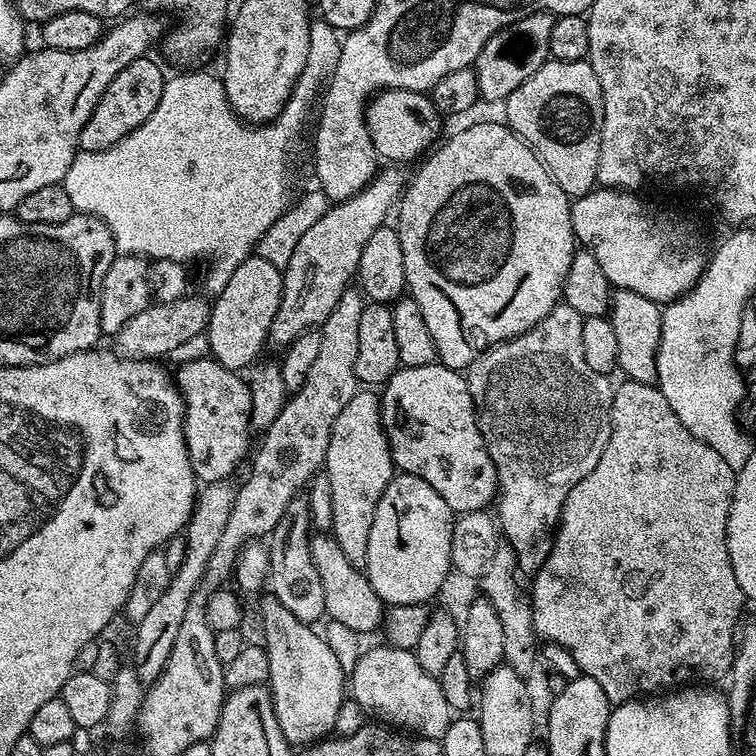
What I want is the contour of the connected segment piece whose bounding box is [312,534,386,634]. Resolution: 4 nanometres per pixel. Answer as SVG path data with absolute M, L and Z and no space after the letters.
M316 534L312 537L312 557L314 566L318 566L318 579L322 582L322 595L326 597L324 611L328 620L342 622L350 630L358 634L372 632L381 627L386 605L379 594L370 586L367 575L346 554L342 554L342 546L336 544L331 535Z

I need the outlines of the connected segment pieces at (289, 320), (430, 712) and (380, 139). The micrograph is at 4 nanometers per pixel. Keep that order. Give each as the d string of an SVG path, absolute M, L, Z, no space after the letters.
M381 167L364 189L348 200L333 203L328 212L299 239L289 264L282 269L281 302L267 337L272 344L287 346L303 332L319 329L330 310L338 306L338 298L342 298L342 294L353 283L366 238L370 238L374 230L385 227L387 220L384 219L388 211L397 207L404 194L406 176L396 168L399 167Z
M372 648L361 651L360 659L350 668L350 696L363 706L365 713L372 712L377 721L403 730L408 734L424 736L427 740L443 741L450 730L454 713L437 677L426 674L418 666L415 651L407 648Z
M390 88L373 96L364 110L364 121L372 145L376 148L377 157L384 162L416 159L419 161L437 143L436 135L440 132L440 120L441 113L436 111L431 95L397 88Z

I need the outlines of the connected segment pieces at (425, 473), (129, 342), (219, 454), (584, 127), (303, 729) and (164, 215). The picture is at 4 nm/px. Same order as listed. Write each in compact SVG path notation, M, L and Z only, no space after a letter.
M439 362L430 366L414 366L413 368L401 368L388 379L388 383L383 385L382 391L379 393L380 398L380 417L382 418L382 426L384 432L388 436L388 445L392 447L392 463L405 476L417 476L426 482L430 482L430 486L434 486L434 490L438 490L438 494L442 494L442 498L446 498L446 506L452 508L453 513L463 514L465 512L482 512L497 499L498 485L496 483L496 467L488 453L488 447L484 441L484 435L480 432L480 423L476 420L476 407L470 398L470 390L468 389L468 381L457 369L448 368Z
M185 294L180 300L170 301L168 303L152 302L149 303L146 310L142 310L142 314L138 314L126 324L122 326L120 332L115 333L115 347L118 349L121 357L129 360L156 360L164 358L160 356L168 356L175 348L180 348L183 344L188 344L196 335L203 333L208 327L210 304L204 301L200 296L192 296Z
M213 358L207 360L188 360L177 371L174 383L184 398L184 440L188 444L190 466L197 481L204 484L218 484L232 478L236 467L245 460L250 452L248 432L252 415L252 399L248 389L248 380L239 371L232 371Z
M549 58L541 68L534 70L518 90L509 94L503 101L502 108L508 117L506 123L521 140L531 146L532 151L544 164L544 169L558 182L561 190L569 198L585 196L597 187L598 154L602 142L602 118L604 117L604 99L598 74L594 74L592 65L587 60L562 62Z
M271 594L265 595L260 604L260 624L264 627L262 645L270 660L266 684L272 689L274 714L282 734L293 746L307 746L331 737L338 706L346 698L346 672L334 650L313 625L294 618Z
M316 18L311 21L309 26L308 64L305 66L304 72L297 78L296 84L292 88L292 93L289 95L288 101L285 102L281 112L273 120L268 123L261 123L259 126L253 126L236 115L227 100L226 90L219 75L211 76L208 72L196 72L200 70L185 71L188 72L185 76L169 75L164 81L164 89L162 90L162 98L158 102L158 110L154 110L154 114L150 114L150 118L146 118L146 122L142 122L142 126L138 126L138 130L134 130L129 136L122 138L122 142L118 142L114 147L105 150L105 152L77 151L74 162L70 166L70 170L66 170L62 181L73 209L77 213L86 216L97 216L109 228L112 235L116 237L117 253L125 256L143 256L152 262L160 259L189 262L188 260L200 260L203 256L208 260L213 260L212 269L209 270L204 284L209 288L210 293L220 293L223 287L226 286L226 282L230 281L230 276L234 273L235 268L244 259L253 255L259 240L266 234L270 226L273 226L274 222L278 222L285 209L289 207L288 155L291 154L292 147L295 146L296 139L299 138L300 131L303 130L304 123L308 120L308 111L312 108L312 102L315 98L317 101L318 93L322 88L322 81L329 75L330 69L338 62L341 43L341 33L328 25L323 18Z

